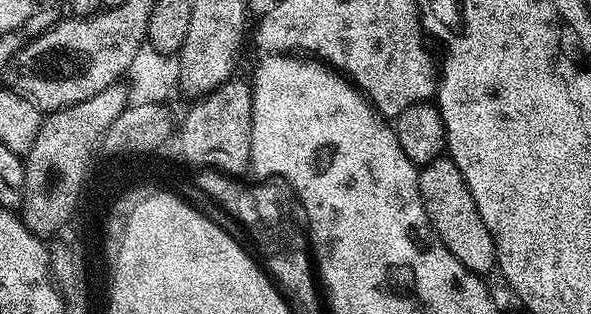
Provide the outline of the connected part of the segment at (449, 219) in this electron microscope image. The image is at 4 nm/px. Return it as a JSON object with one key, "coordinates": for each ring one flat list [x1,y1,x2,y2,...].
{"coordinates":[[446,154,421,165,418,189,422,205,428,214,428,222,440,242,444,242,446,249,468,271,475,272,480,277,485,277,486,272,493,273,498,263,494,239,488,226,484,226,484,218,480,218,480,210,468,190,468,182,464,182,464,174,460,174,460,166,456,166,456,162]]}

